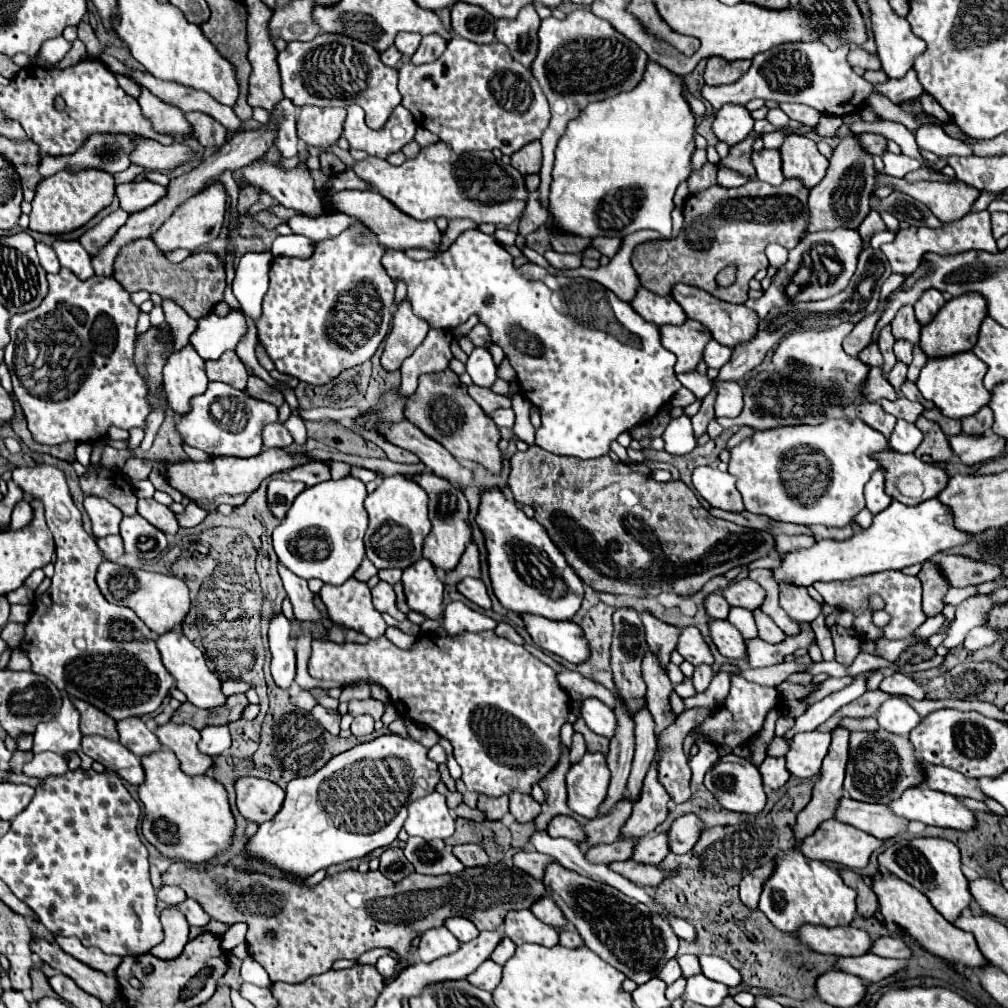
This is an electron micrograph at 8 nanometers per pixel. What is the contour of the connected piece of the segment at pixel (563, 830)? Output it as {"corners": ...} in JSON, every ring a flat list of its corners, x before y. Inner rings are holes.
{"corners":[[555,815,547,825,547,833,551,837,567,837,571,841,583,841,585,837,577,821,569,815]]}

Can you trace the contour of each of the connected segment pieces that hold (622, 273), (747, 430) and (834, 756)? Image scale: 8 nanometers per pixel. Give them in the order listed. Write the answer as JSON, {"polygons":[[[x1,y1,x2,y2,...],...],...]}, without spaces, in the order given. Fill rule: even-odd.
{"polygons":[[[637,231,637,233,631,233,631,235,623,237,623,243,621,243,619,251,615,253,615,257,611,259,611,263,609,263,607,267,599,267,599,269,595,269,595,271,585,269,585,267,579,267,579,269,575,269,575,271,557,271,557,269,551,267,551,265,543,259,542,255,533,249,525,246,522,248,522,252,530,262,549,269,553,275,593,279,593,281,601,283,603,287,611,289,619,299,631,303,633,297,635,297,635,291,641,287,639,275,635,273,635,269,633,269,633,265,631,265,633,249,635,249,641,241,649,241,649,239,657,239,657,237,661,237,661,235,659,235,659,233,653,233,653,231]],[[748,426,741,427,740,430,729,439,726,444,726,448,729,450,732,449,733,447,741,443,744,439,752,436,754,432,755,431]],[[837,727,831,731,831,747,827,753,827,759,821,767,821,779,813,787,813,797,807,803,807,807,799,813,795,835,797,839,803,839,819,827,819,823,833,817,837,799,843,797,843,779,845,779,845,767,849,759,849,731,845,727]]]}

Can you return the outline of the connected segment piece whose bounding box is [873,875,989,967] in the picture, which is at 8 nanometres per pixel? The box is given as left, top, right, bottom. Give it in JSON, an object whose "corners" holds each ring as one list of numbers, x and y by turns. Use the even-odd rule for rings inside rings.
{"corners":[[877,875,873,879,873,891,879,899,879,909,881,909,881,915,885,919,885,923,897,923,899,927,903,927,911,937,915,937,919,941,919,945,923,949,927,949,929,953,949,961,949,963,957,963,957,965,963,965,963,967,983,967,983,965,989,965,987,959,983,957,983,953,979,951,977,947,977,941,971,933,965,933,961,929,957,929,955,925,951,925,933,905,931,901,921,895,917,889,913,889,911,885,903,883,901,879,897,877,883,877,883,875]]}

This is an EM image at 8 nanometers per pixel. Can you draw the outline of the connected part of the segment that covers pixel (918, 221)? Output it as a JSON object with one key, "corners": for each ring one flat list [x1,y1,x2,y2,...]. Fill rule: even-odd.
{"corners":[[893,191,889,197,879,199,875,193,871,193,871,209,875,211,887,211,893,213,899,221,909,221,909,225,925,225,925,227,941,227,943,223,919,201,913,197]]}

